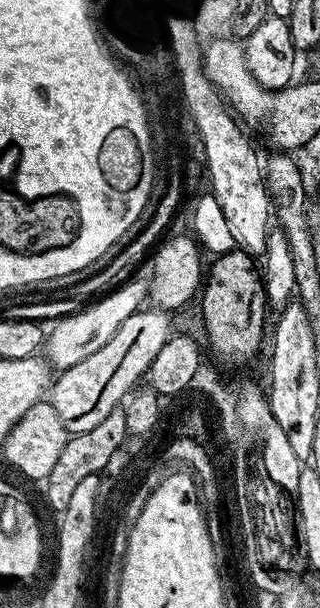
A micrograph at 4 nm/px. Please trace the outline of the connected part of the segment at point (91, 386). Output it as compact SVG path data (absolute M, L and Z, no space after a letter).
M158 308L140 309L113 332L113 340L109 340L105 348L97 348L93 356L81 360L81 364L73 364L73 368L62 371L54 379L49 401L57 416L61 416L68 435L89 432L89 428L101 424L109 412L120 409L124 399L140 385L139 378L141 382L150 370L153 356L157 356L167 339L172 337L173 329L167 318L170 317Z

